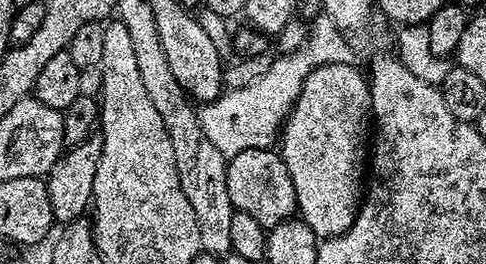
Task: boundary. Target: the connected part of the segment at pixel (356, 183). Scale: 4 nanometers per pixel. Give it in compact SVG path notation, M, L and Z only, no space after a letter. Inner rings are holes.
M351 62L325 64L323 66L318 66L313 72L309 72L309 76L303 85L303 91L297 96L297 100L291 106L291 111L287 113L287 120L283 123L281 131L281 146L283 142L281 153L283 155L283 162L289 168L289 176L293 180L293 188L297 192L298 217L302 218L305 224L309 224L309 228L313 228L315 237L320 240L341 236L345 232L349 232L353 220L359 214L361 195L365 190L365 185L363 186L363 174L365 178L365 159L369 154L369 119L371 117L371 88L368 75L364 73L364 71L362 74L362 72L355 67L355 64Z

